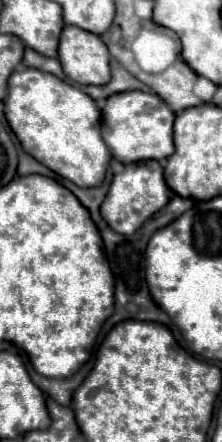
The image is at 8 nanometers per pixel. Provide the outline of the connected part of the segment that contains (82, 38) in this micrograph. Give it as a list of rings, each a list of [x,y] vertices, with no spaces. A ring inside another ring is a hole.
[[[66,25],[60,35],[58,61],[64,73],[80,85],[104,85],[110,81],[110,53],[102,39],[80,27]]]

